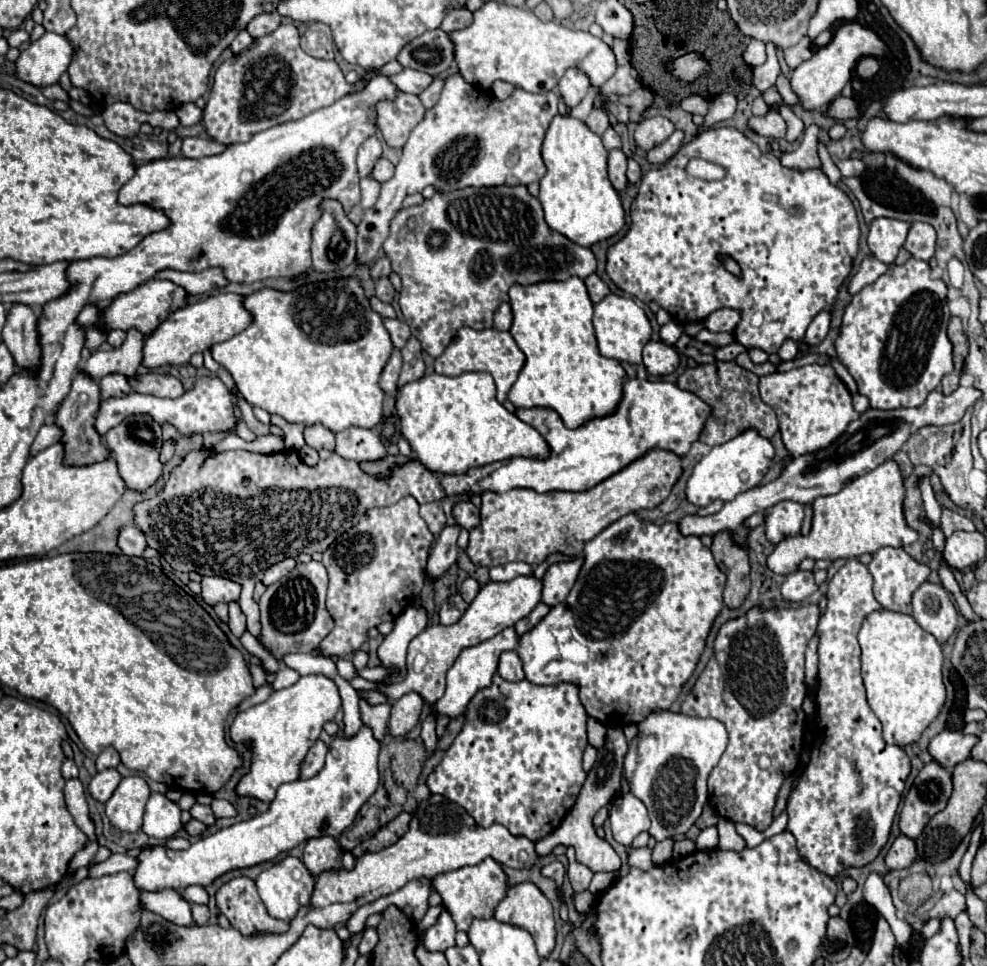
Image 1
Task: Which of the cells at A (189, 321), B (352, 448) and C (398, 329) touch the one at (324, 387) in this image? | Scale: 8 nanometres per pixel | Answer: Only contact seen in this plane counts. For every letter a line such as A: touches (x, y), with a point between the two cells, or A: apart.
A: touches (243, 329)
B: touches (356, 426)
C: touches (388, 333)

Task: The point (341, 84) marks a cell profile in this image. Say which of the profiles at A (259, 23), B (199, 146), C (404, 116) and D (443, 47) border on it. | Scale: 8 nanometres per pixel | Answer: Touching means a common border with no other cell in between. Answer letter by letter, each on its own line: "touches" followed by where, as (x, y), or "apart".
A: touches (268, 33)
B: touches (215, 140)
C: touches (410, 93)
D: touches (414, 68)

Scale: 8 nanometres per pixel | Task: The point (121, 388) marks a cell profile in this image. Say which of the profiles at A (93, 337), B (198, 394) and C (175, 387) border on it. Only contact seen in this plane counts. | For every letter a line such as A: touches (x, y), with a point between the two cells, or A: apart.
A: apart
B: touches (116, 397)
C: touches (129, 383)

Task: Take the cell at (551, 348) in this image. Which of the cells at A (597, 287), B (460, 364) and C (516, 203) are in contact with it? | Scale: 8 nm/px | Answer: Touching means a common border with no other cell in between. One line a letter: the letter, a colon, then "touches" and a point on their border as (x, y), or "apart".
A: touches (587, 292)
B: touches (523, 363)
C: touches (540, 282)

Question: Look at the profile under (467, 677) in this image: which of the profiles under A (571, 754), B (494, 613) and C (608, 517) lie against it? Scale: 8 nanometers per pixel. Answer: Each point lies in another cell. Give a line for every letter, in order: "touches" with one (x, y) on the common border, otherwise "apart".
A: touches (477, 692)
B: touches (459, 655)
C: apart

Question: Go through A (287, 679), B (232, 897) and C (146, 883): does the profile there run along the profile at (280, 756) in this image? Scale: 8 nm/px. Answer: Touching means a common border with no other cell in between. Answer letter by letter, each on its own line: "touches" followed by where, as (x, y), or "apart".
A: touches (289, 685)
B: apart
C: touches (280, 786)

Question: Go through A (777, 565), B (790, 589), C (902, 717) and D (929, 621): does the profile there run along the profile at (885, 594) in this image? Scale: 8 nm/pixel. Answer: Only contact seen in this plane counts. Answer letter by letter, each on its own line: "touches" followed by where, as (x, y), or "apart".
A: touches (888, 546)
B: apart
C: touches (896, 611)
D: touches (912, 595)

